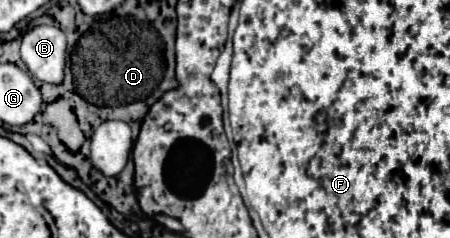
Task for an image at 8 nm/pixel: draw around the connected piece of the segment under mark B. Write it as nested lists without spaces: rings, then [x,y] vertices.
[[[36,26],[26,32],[22,36],[20,56],[34,78],[54,86],[64,82],[68,44],[58,26]]]

